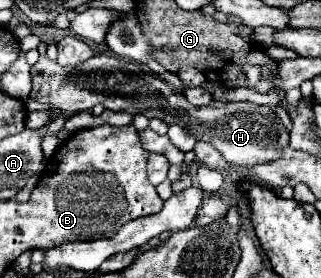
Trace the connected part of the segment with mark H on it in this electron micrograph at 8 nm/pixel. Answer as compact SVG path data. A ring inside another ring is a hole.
M42 55L32 73L32 91L30 99L38 103L52 105L66 115L78 111L90 111L94 105L104 105L110 111L142 113L148 119L158 117L166 123L178 123L188 127L196 139L210 139L214 147L222 153L226 161L240 165L254 165L260 161L272 161L278 157L278 149L288 143L288 133L278 119L278 115L268 105L256 103L210 103L206 107L194 107L186 97L168 85L166 81L152 77L152 71L146 65L128 61L122 57L96 55L78 67L62 67L56 61Z

